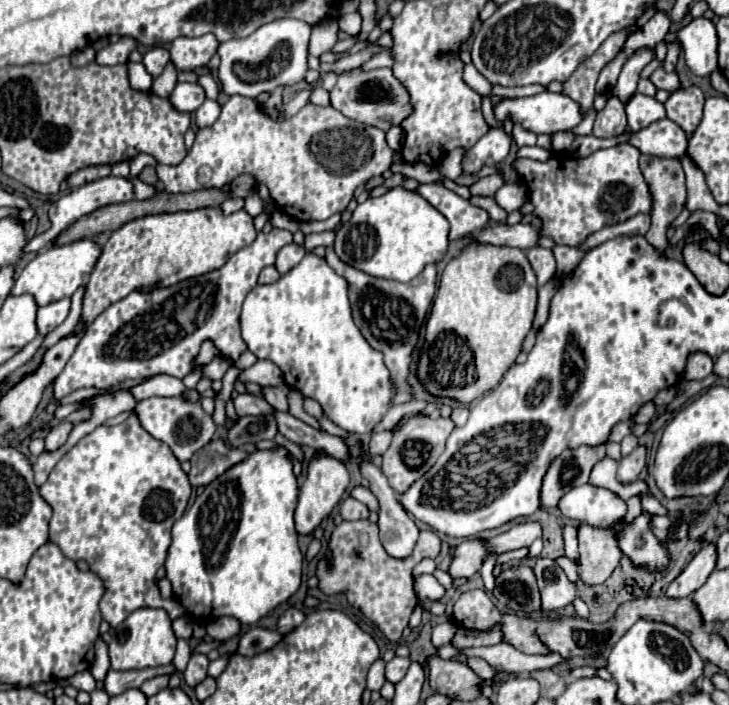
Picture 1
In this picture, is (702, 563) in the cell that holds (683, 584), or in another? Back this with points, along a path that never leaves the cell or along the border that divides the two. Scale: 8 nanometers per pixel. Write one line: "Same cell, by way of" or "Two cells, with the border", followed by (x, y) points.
Same cell, by way of (690, 573)

